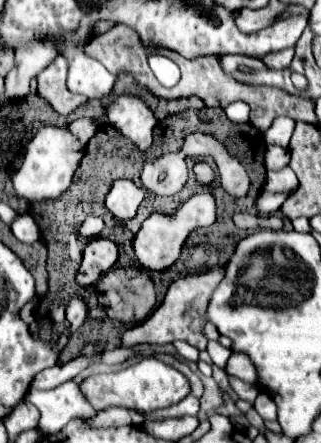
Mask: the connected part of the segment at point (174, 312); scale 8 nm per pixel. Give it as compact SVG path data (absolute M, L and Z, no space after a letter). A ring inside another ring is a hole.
M225 265L217 267L209 273L203 275L191 275L191 277L179 277L171 283L171 289L167 289L167 295L163 299L163 303L139 325L127 329L123 333L121 345L123 347L135 347L135 345L167 345L173 343L177 339L187 341L189 345L197 347L197 349L205 349L207 347L207 339L201 333L201 327L207 323L205 317L199 317L203 313L203 309L207 307L207 301L211 297L211 293L215 291L215 287L219 285L219 281L225 277Z

